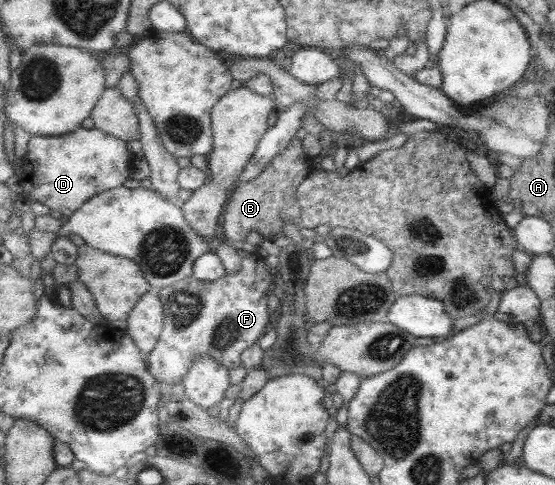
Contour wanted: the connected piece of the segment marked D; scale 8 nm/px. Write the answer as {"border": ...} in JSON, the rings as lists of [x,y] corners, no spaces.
{"border":[[[83,126],[67,135],[35,135],[18,173],[19,184],[27,197],[70,217],[96,195],[120,188],[130,179],[138,158],[129,152],[127,143],[101,129]]]}

